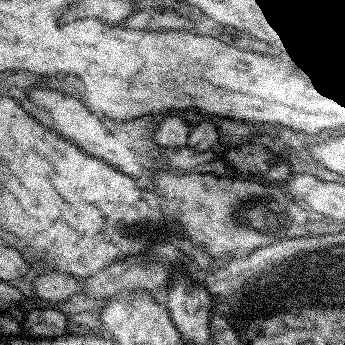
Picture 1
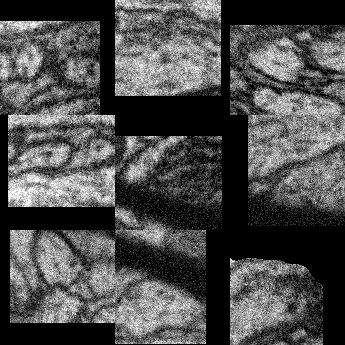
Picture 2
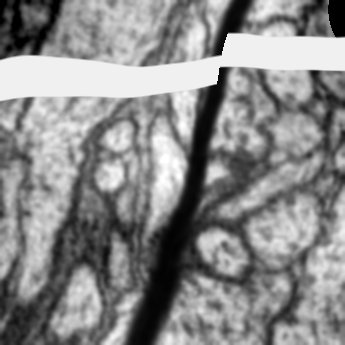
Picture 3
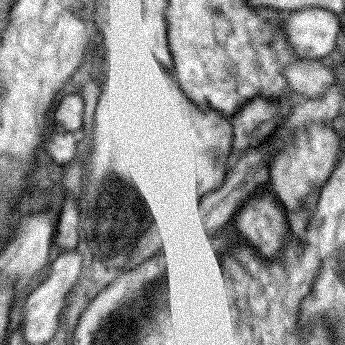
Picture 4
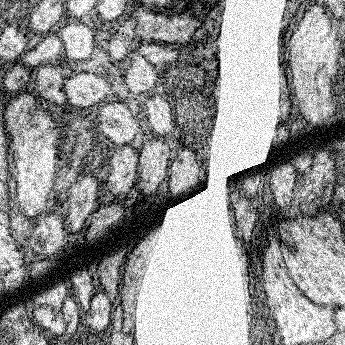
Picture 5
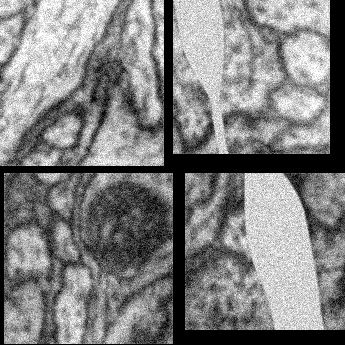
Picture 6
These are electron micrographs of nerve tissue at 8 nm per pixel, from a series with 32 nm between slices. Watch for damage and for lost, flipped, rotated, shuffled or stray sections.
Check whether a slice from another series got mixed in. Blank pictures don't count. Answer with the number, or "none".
5

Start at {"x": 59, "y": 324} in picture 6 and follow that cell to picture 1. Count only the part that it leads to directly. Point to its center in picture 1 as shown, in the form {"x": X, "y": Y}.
{"x": 340, "y": 202}

